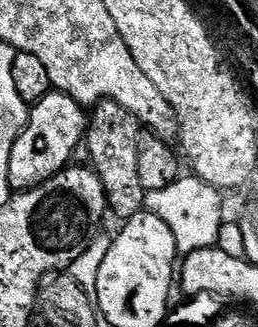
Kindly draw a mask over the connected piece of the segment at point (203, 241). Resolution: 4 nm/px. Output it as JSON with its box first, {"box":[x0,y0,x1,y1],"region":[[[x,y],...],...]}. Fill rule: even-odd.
{"box":[145,175,223,255],"region":[[[196,175],[178,176],[175,183],[162,189],[151,189],[145,194],[145,209],[159,215],[163,223],[171,229],[177,244],[178,254],[184,255],[199,249],[211,249],[219,239],[219,227],[223,220],[221,214],[222,190],[211,187]]]}

